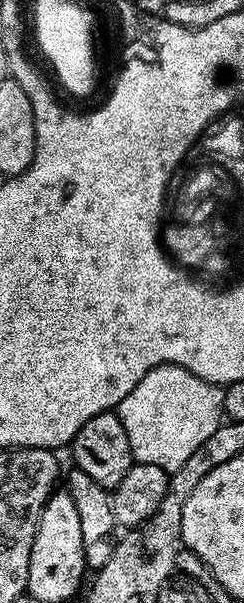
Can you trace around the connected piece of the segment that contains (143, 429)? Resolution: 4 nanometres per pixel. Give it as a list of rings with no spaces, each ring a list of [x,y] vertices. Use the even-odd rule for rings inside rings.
[[[159,365],[156,369],[150,369],[146,375],[125,395],[125,399],[117,407],[121,423],[125,427],[125,435],[129,439],[131,456],[140,465],[152,465],[161,467],[168,475],[175,473],[217,427],[224,424],[223,389],[212,381],[201,379],[193,375],[188,369],[179,365]]]

